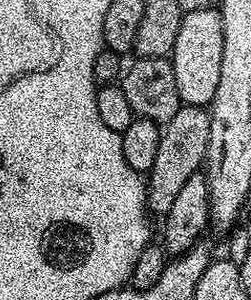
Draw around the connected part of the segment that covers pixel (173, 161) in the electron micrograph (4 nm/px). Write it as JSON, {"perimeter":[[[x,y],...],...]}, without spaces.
{"perimeter":[[[183,105],[177,110],[175,117],[163,124],[159,137],[159,153],[155,153],[155,165],[151,165],[147,173],[147,207],[154,216],[157,214],[157,217],[164,217],[185,182],[202,170],[209,153],[210,141],[211,117],[204,107]]]}

